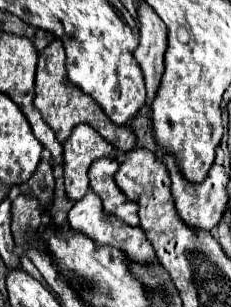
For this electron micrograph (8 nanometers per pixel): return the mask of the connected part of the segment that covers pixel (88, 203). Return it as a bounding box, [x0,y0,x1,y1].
[69,189,157,265]

